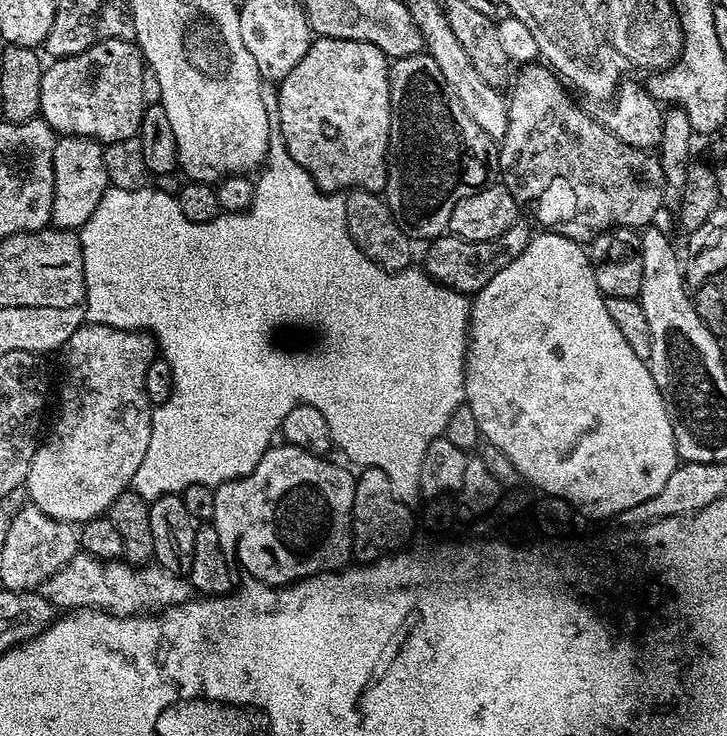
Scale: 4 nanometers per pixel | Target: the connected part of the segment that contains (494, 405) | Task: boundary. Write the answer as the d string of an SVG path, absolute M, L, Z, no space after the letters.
M551 230L541 231L533 235L531 242L486 286L482 286L480 292L475 293L470 300L470 311L466 325L466 351L463 353L464 362L464 387L462 389L463 399L474 410L474 418L478 421L481 437L487 443L498 446L518 466L521 477L529 480L536 488L541 488L541 493L550 496L560 496L567 500L577 513L588 516L597 516L604 520L607 516L619 517L621 512L630 510L630 506L638 506L646 502L646 498L654 498L662 486L666 486L666 478L674 474L678 457L676 454L676 443L674 442L674 430L668 417L668 407L664 404L662 394L652 377L652 371L634 350L630 350L626 338L622 338L621 331L614 324L614 318L610 318L608 302L601 292L596 281L596 269L593 261L588 261L584 253L585 245L578 240L571 240L562 234Z

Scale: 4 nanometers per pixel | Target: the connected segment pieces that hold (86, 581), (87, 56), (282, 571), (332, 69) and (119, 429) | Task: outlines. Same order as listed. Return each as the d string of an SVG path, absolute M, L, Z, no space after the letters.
M80 550L60 571L40 585L38 591L57 609L75 610L96 608L112 616L132 616L176 607L191 599L194 589L185 577L174 575L160 565L151 565L143 575L131 563L118 560L99 560Z
M131 39L103 40L82 54L53 59L44 70L40 116L61 137L87 136L107 146L137 135L146 105L142 98L142 76L146 61Z
M287 442L277 443L240 480L218 485L214 490L211 523L218 530L222 550L231 554L249 572L253 581L273 586L294 584L308 576L343 569L352 551L352 503L356 476L340 464L331 464L323 455L307 452Z
M316 38L302 62L282 81L282 94L277 102L283 121L284 145L290 158L306 169L321 192L340 194L345 190L363 190L383 193L388 181L389 67L389 57L365 40Z
M87 322L80 325L78 330L64 345L62 349L64 355L64 381L60 384L60 413L56 416L56 425L52 428L52 433L48 436L48 441L41 443L37 447L34 458L30 462L30 470L26 481L27 499L40 507L50 518L61 520L63 524L79 526L94 520L98 516L105 515L108 508L124 492L129 491L134 474L138 474L138 466L142 466L142 457L146 455L146 446L150 446L150 430L152 429L152 409L153 405L148 403L146 394L146 370L150 370L153 360L158 356L158 345L147 331L141 330L131 332L121 328L111 328L105 324L89 324Z

